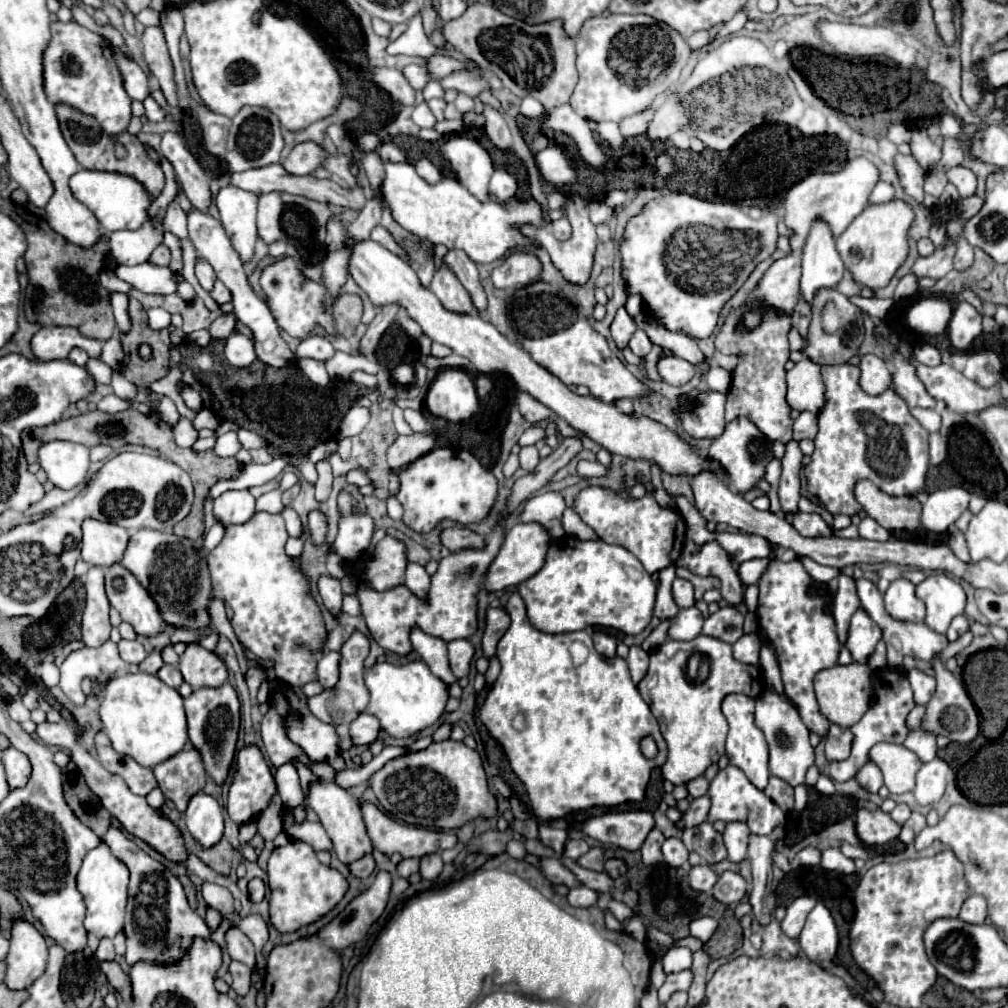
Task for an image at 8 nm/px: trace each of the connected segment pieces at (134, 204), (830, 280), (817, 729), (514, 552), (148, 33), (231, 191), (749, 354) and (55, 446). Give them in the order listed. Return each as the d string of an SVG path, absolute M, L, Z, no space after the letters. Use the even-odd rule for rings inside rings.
M81 169L71 177L71 191L83 205L87 205L93 211L99 225L107 233L113 233L119 229L139 229L149 219L147 209L151 205L151 199L143 189L143 185L137 183L133 177L107 173L107 171Z
M825 221L811 225L801 251L801 293L811 303L821 287L837 287L843 277L843 261L835 249L835 237Z
M773 559L757 585L759 585L759 605L757 605L759 625L763 627L765 637L777 651L785 693L797 705L797 711L807 729L825 737L825 733L829 731L829 721L819 711L811 683L815 673L837 665L841 649L835 633L835 619L831 613L825 611L827 597L821 593L817 593L817 597L811 597L807 593L809 587L815 585L815 581L803 569L803 563L799 559L787 563Z
M515 523L509 529L509 533L505 535L497 557L493 559L493 563L487 569L487 575L483 577L485 589L489 593L501 591L507 587L515 587L521 581L533 577L537 573L537 569L541 569L541 565L545 563L545 553L547 553L551 543L553 543L553 539L545 533L545 529L541 525L537 525L537 523Z
M147 27L141 35L141 43L143 43L143 57L147 61L147 67L157 77L169 107L177 107L177 93L175 93L177 87L173 81L173 65L171 65L169 51L165 45L163 29Z
M231 180L229 186L222 188L214 199L221 223L239 253L241 261L247 263L253 259L255 241L257 241L258 196L254 193L233 187Z
M743 305L731 309L729 317L725 319L721 331L715 337L715 349L725 355L735 355L739 359L737 367L731 373L731 389L727 393L727 409L725 421L733 421L737 417L747 417L757 425L757 429L767 435L771 441L791 441L791 427L793 419L789 417L791 407L785 401L785 363L789 361L789 343L787 335L791 331L791 315L779 313L773 307L759 307L761 321L757 327L749 331L739 331Z
M49 441L39 449L41 469L59 489L73 489L85 481L89 447L71 441Z

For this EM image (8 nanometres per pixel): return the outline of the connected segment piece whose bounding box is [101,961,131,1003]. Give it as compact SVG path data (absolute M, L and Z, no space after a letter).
M101 961L101 969L107 975L107 981L121 993L125 1003L131 1003L131 981L129 975L123 973L119 963L115 961Z

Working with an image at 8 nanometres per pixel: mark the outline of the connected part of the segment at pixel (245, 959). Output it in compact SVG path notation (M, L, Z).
M237 927L229 929L229 933L227 933L227 951L229 951L231 959L245 963L249 969L257 969L255 947L253 947L251 939L245 933L241 933Z

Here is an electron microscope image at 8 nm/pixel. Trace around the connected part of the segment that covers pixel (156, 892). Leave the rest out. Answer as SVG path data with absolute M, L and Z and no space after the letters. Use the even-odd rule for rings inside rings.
M111 827L103 843L111 849L111 853L121 859L131 871L129 883L129 903L127 903L127 917L125 917L125 935L127 935L127 963L133 965L141 959L157 961L161 965L173 963L179 959L193 937L209 937L209 929L187 903L183 885L179 879L163 867L157 859L149 857L143 849L135 845L121 829Z

